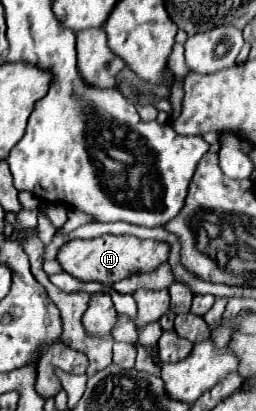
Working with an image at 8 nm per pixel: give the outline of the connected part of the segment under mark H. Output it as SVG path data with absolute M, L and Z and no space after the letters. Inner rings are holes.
M99 236L91 240L73 240L67 242L59 254L57 262L63 266L63 270L79 280L97 280L101 284L113 286L115 282L139 274L139 272L151 272L169 258L169 244L157 242L157 240L141 240L133 236Z

